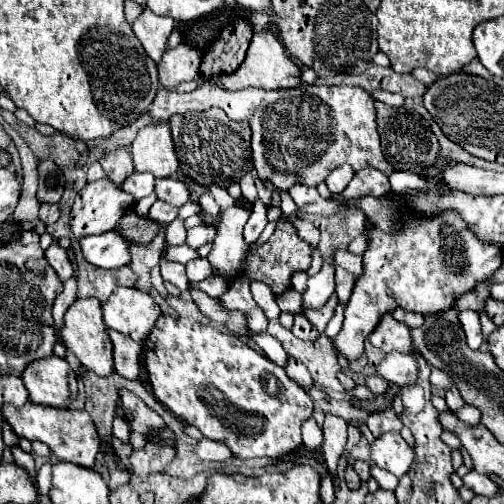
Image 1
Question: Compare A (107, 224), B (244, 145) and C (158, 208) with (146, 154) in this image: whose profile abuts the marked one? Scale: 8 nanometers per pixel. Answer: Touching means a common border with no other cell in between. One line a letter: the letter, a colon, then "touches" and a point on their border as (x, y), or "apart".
A: apart
B: touches (174, 147)
C: apart

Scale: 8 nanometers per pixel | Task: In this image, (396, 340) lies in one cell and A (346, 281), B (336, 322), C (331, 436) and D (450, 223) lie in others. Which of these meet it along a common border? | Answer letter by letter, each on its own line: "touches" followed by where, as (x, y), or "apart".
A: apart
B: apart
C: apart
D: touches (378, 322)

